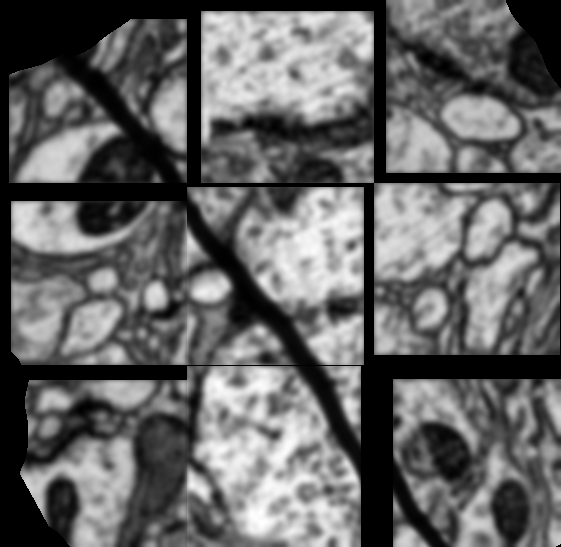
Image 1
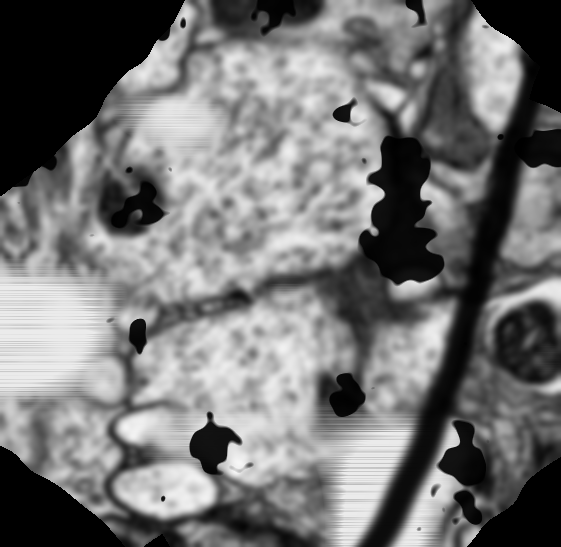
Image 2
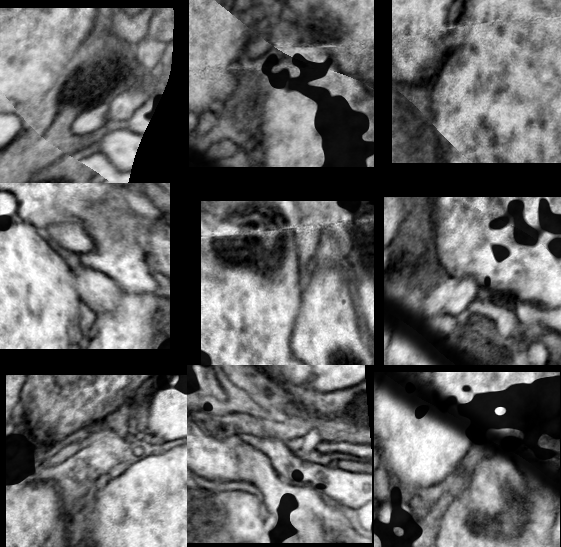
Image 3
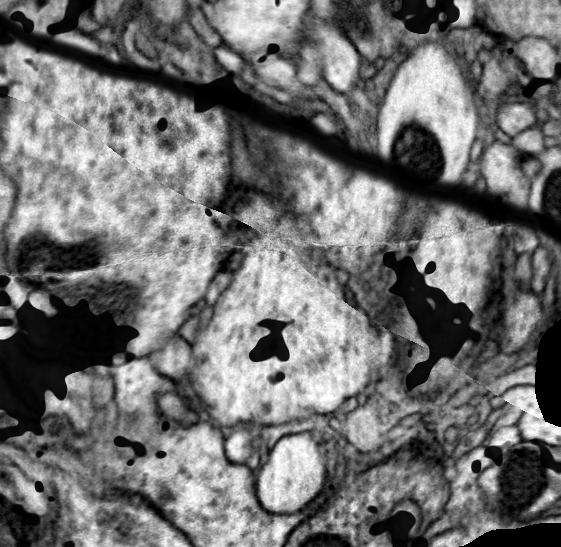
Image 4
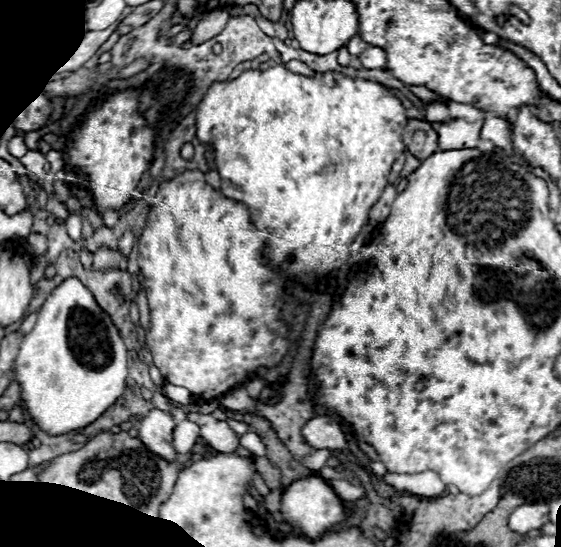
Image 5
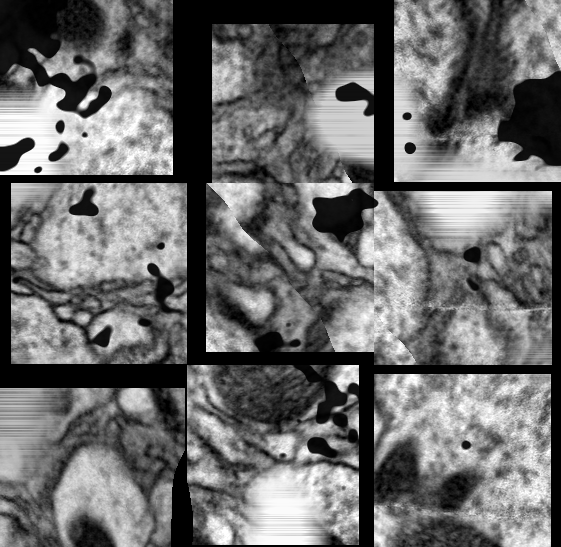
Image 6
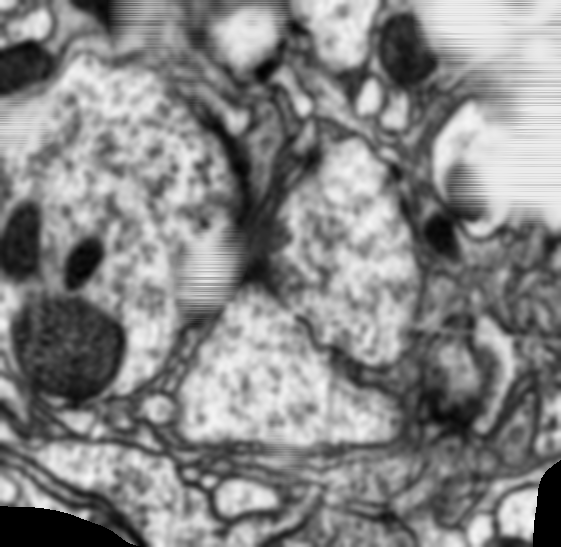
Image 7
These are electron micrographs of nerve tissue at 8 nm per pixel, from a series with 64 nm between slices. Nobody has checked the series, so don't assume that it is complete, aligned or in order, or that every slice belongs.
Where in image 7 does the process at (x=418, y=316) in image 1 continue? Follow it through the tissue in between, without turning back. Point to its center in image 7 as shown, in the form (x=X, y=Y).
(x=161, y=410)

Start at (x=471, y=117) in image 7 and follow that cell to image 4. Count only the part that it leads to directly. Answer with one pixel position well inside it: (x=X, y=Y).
(x=429, y=120)

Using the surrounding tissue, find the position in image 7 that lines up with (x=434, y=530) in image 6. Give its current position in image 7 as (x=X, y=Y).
(x=58, y=315)

